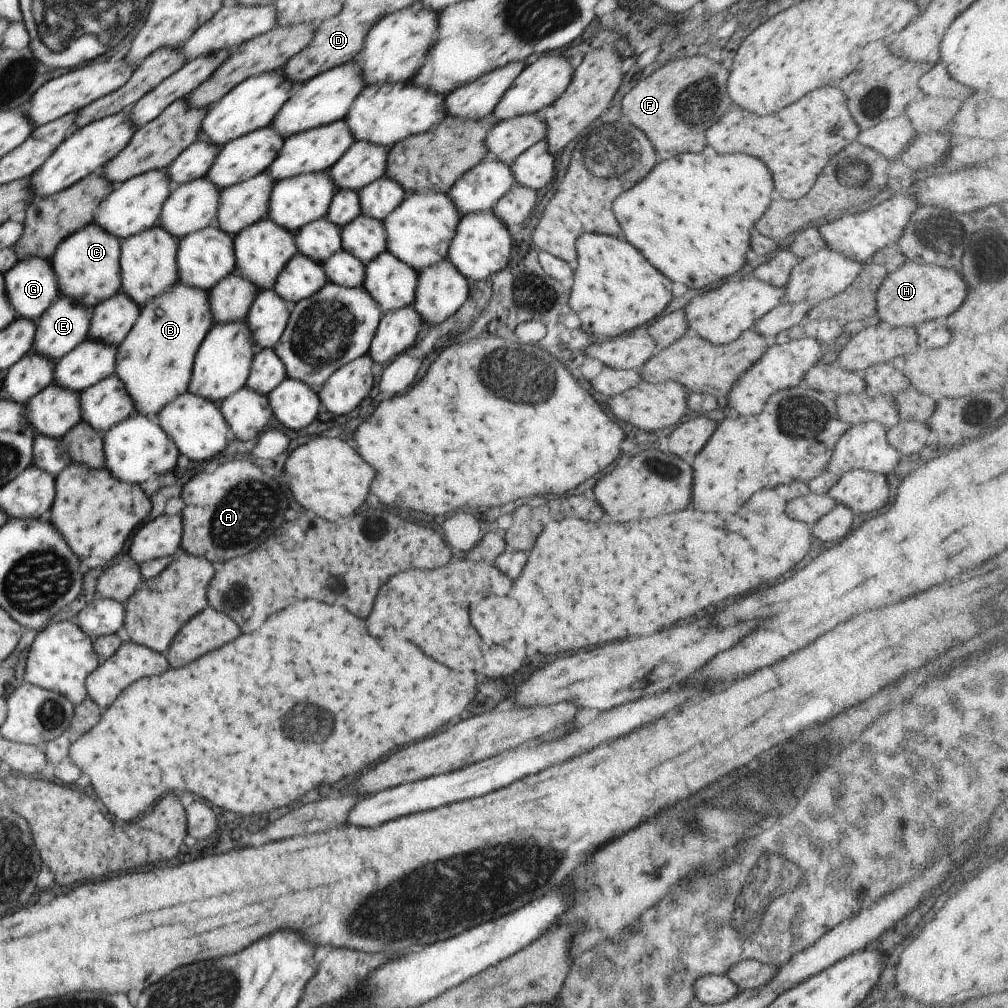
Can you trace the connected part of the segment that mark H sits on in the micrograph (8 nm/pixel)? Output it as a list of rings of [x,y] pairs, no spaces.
[[[907,262],[905,266],[900,267],[894,274],[888,274],[884,282],[880,284],[878,290],[878,313],[879,320],[884,327],[891,324],[890,318],[896,320],[896,324],[924,324],[924,320],[940,320],[942,316],[950,316],[956,312],[968,290],[964,280],[946,267],[938,267],[928,263]]]

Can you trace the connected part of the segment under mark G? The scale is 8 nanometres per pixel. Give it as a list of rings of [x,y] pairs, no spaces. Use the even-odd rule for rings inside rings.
[[[40,257],[18,260],[16,265],[3,275],[7,297],[16,311],[17,318],[24,317],[37,322],[61,294],[51,262]]]

